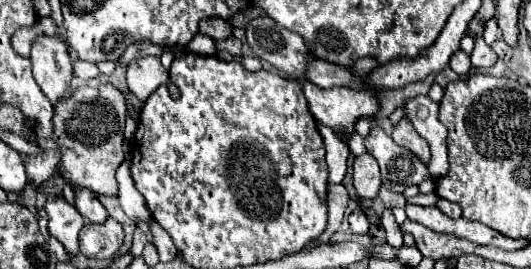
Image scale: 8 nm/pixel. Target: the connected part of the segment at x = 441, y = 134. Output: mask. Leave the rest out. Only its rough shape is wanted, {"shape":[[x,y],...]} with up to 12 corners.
{"shape":[[429,96],[405,104],[407,118],[429,142],[433,178],[445,176],[447,128]]}

